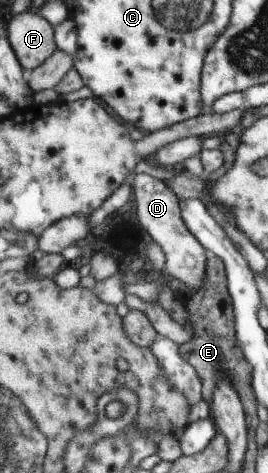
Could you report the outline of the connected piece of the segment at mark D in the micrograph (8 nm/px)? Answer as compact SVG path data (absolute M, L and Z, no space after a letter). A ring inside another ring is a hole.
M145 173L136 174L131 187L133 198L135 198L135 216L137 216L139 224L143 226L143 230L163 251L164 267L162 272L183 282L183 286L186 288L185 292L195 293L204 281L208 253L181 220L178 198L175 193L165 182Z

